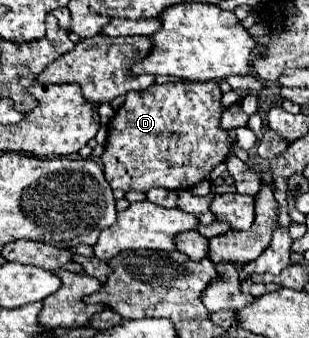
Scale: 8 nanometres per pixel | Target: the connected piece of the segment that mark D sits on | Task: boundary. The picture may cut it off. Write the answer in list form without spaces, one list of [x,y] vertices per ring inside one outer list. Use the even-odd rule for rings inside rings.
[[[217,81],[205,83],[165,83],[153,85],[145,91],[131,91],[127,93],[127,101],[119,107],[109,121],[107,129],[107,143],[105,153],[101,155],[105,179],[111,189],[121,191],[149,191],[151,187],[165,187],[165,189],[191,189],[193,185],[209,179],[213,167],[223,163],[235,143],[233,131],[223,131],[219,127],[219,119],[223,113],[221,105],[221,91]]]

